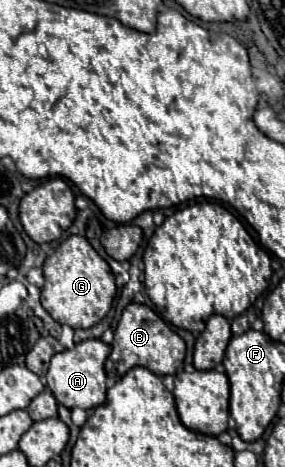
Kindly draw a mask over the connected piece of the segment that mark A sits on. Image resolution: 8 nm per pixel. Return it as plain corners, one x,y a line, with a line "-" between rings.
86,339
74,345
74,349
64,349
62,353
56,353
50,359
50,367
46,373
48,389
56,397
58,403
64,407
80,407
80,409
94,409
98,403
106,401
106,373
104,373
104,361
110,353
110,347
102,343
100,339

